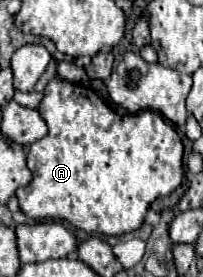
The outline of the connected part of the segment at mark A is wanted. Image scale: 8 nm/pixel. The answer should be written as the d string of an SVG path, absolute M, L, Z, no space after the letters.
M61 79L51 81L45 87L45 97L43 97L43 101L39 105L39 111L41 111L43 119L47 121L49 133L43 139L37 139L37 141L33 141L33 145L29 145L29 149L27 149L27 167L31 169L33 179L31 179L29 185L17 189L17 199L19 199L21 211L27 217L31 217L31 219L63 219L63 221L69 221L73 227L83 229L87 233L123 235L123 233L131 233L131 231L135 231L135 229L139 229L143 225L147 209L157 197L169 195L171 191L175 191L181 185L181 181L183 181L183 143L181 143L181 137L177 135L177 131L173 129L173 125L165 117L161 117L161 113L147 109L147 111L141 111L141 113L135 113L135 115L131 115L131 113L119 115L107 103L103 103L101 97L91 87L67 83L67 81L61 81Z

